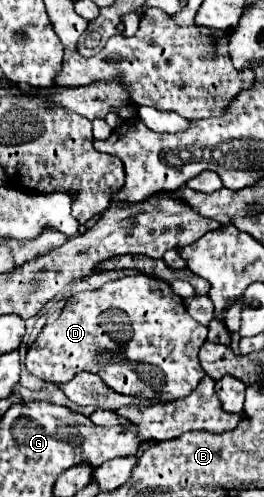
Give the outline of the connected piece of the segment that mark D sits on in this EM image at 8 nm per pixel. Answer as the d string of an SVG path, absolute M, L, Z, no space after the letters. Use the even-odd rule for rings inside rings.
M144 274L126 276L104 284L100 290L80 292L76 298L68 298L64 314L54 324L46 324L38 338L28 346L26 368L34 376L54 384L68 382L76 372L86 370L98 374L106 386L124 396L178 400L188 396L204 376L198 350L204 344L206 334L208 328L198 324L186 312L184 300L168 288L168 282ZM118 336L128 336L128 340L120 342ZM106 354L112 354L112 362L106 362Z

